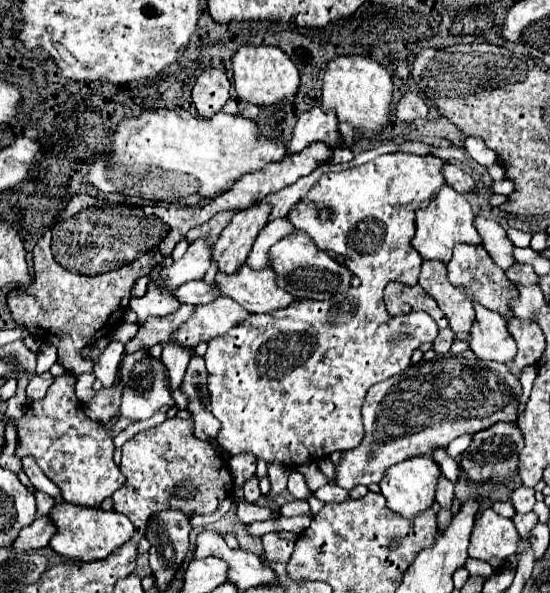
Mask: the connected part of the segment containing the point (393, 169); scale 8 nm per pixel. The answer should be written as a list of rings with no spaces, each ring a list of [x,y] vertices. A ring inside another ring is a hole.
[[[390,153],[390,155],[380,155],[376,157],[374,161],[368,161],[360,167],[352,167],[352,169],[346,169],[346,171],[340,171],[340,173],[326,173],[320,177],[320,181],[316,183],[316,187],[312,187],[312,191],[302,197],[298,201],[298,205],[288,213],[288,219],[292,221],[292,225],[300,231],[306,231],[312,241],[316,243],[316,247],[322,251],[334,251],[337,255],[345,255],[346,253],[346,265],[348,269],[352,269],[354,275],[360,277],[362,285],[358,289],[350,289],[346,293],[340,295],[340,299],[328,299],[328,301],[294,301],[292,305],[288,305],[286,309],[280,309],[280,311],[272,311],[272,313],[264,313],[264,315],[250,315],[246,321],[242,321],[240,325],[236,325],[232,331],[228,331],[226,335],[220,335],[220,337],[214,337],[210,343],[208,343],[208,351],[204,355],[204,361],[206,361],[206,369],[210,373],[208,377],[208,391],[210,391],[210,409],[214,413],[214,417],[222,423],[222,429],[218,431],[218,437],[216,441],[222,445],[222,449],[228,453],[228,455],[240,455],[240,453],[246,453],[250,451],[256,459],[264,459],[268,465],[274,463],[274,461],[280,461],[284,463],[286,467],[298,467],[298,465],[304,465],[304,463],[312,463],[312,461],[318,461],[322,457],[328,457],[330,453],[334,451],[348,451],[348,449],[354,449],[360,445],[362,437],[364,437],[364,427],[362,427],[362,415],[360,415],[360,409],[362,409],[362,403],[364,403],[364,397],[366,397],[366,391],[380,383],[380,381],[386,381],[388,377],[400,373],[402,369],[406,369],[410,365],[410,355],[412,351],[424,343],[424,341],[432,341],[436,335],[438,335],[438,325],[430,319],[424,311],[413,311],[412,313],[402,315],[402,317],[390,317],[386,313],[386,307],[384,307],[384,301],[382,301],[382,291],[386,287],[388,281],[402,281],[402,283],[408,283],[408,285],[416,285],[418,283],[418,273],[420,273],[420,265],[422,265],[422,259],[420,259],[420,253],[412,247],[412,235],[416,233],[416,225],[414,225],[414,219],[416,219],[416,209],[420,207],[428,207],[428,203],[436,197],[436,191],[440,191],[440,187],[446,185],[446,179],[444,179],[444,169],[446,161],[440,159],[440,157],[432,157],[432,155],[426,155],[426,157],[420,157],[420,155],[408,155],[408,153]],[[322,207],[330,207],[332,211],[332,219],[328,223],[322,223],[318,221],[318,211]],[[398,335],[408,335],[408,339],[404,341],[394,341]]]

